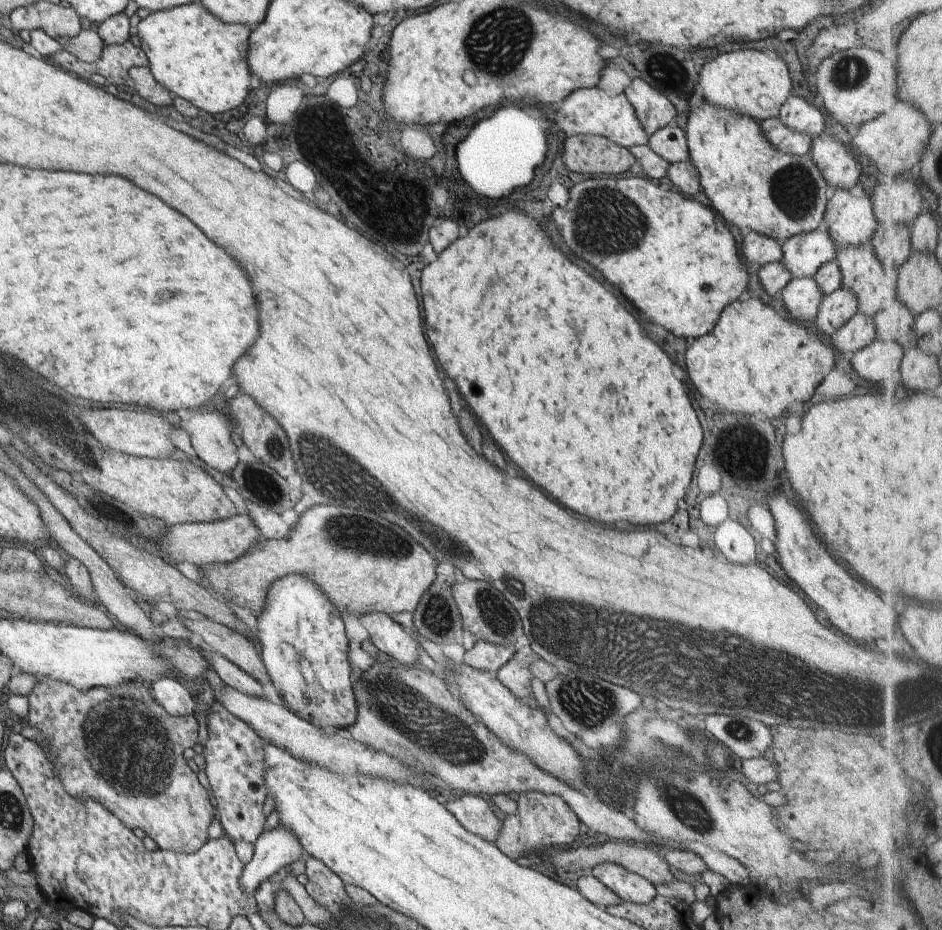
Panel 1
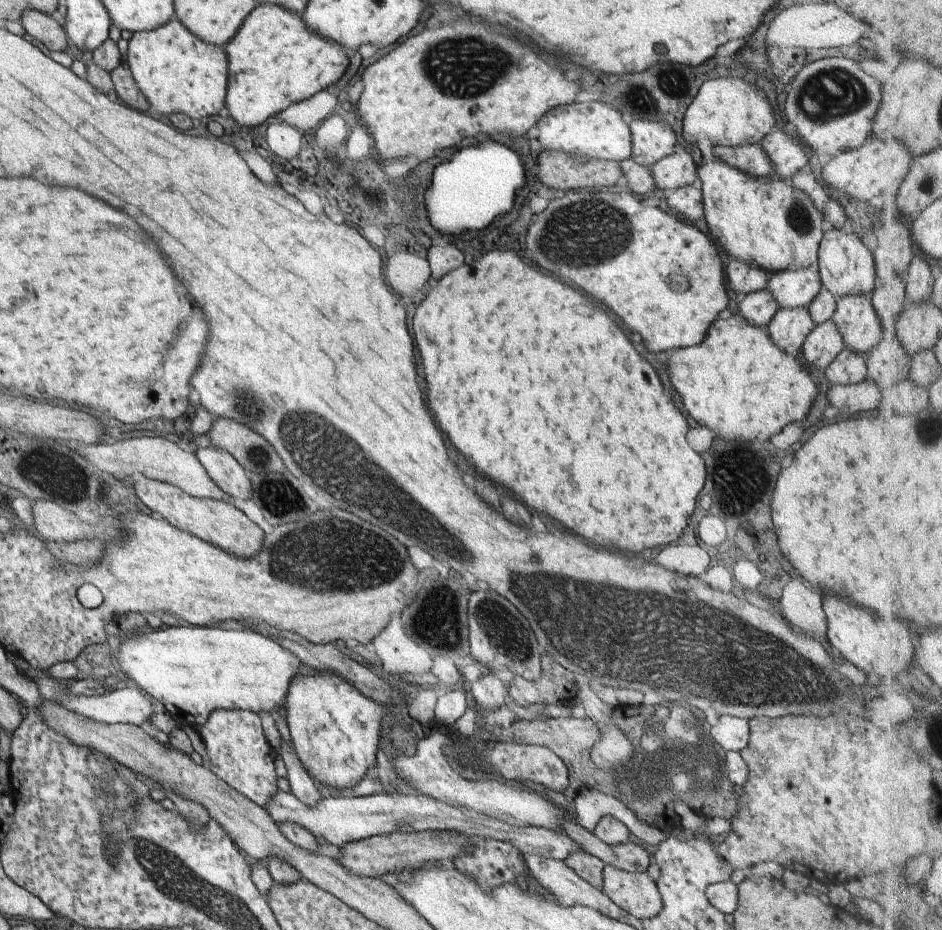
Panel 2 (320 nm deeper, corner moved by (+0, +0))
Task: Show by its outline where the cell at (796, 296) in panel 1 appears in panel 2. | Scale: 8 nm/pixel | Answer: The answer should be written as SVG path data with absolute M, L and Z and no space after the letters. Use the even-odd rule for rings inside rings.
M779 308L766 330L774 340L774 344L778 344L778 348L796 356L814 326L807 308Z

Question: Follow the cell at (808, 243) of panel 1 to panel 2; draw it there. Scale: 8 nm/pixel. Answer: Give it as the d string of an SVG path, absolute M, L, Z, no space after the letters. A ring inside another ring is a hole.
M818 265L770 274L767 289L780 309L808 308L823 287Z

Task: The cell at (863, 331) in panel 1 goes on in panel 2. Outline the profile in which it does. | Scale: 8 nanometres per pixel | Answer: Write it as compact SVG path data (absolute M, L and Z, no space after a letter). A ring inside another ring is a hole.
M844 348L825 369L829 385L856 384L867 378L864 354Z

